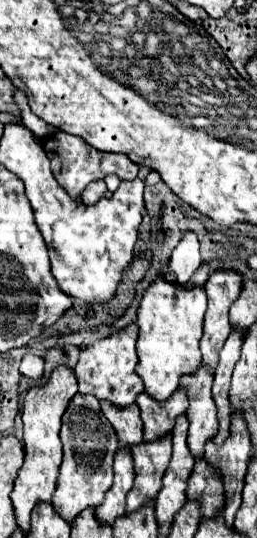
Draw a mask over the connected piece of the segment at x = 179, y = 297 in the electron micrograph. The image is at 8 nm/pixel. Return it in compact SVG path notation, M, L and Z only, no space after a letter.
M157 279L143 295L139 313L137 313L137 325L139 325L139 337L137 337L137 355L139 363L135 367L135 373L141 377L145 385L145 393L153 397L155 401L163 403L167 401L179 387L179 379L183 375L195 373L201 367L201 351L199 341L203 335L203 315L207 309L207 295L203 289L187 289L179 285L171 285L165 279Z

